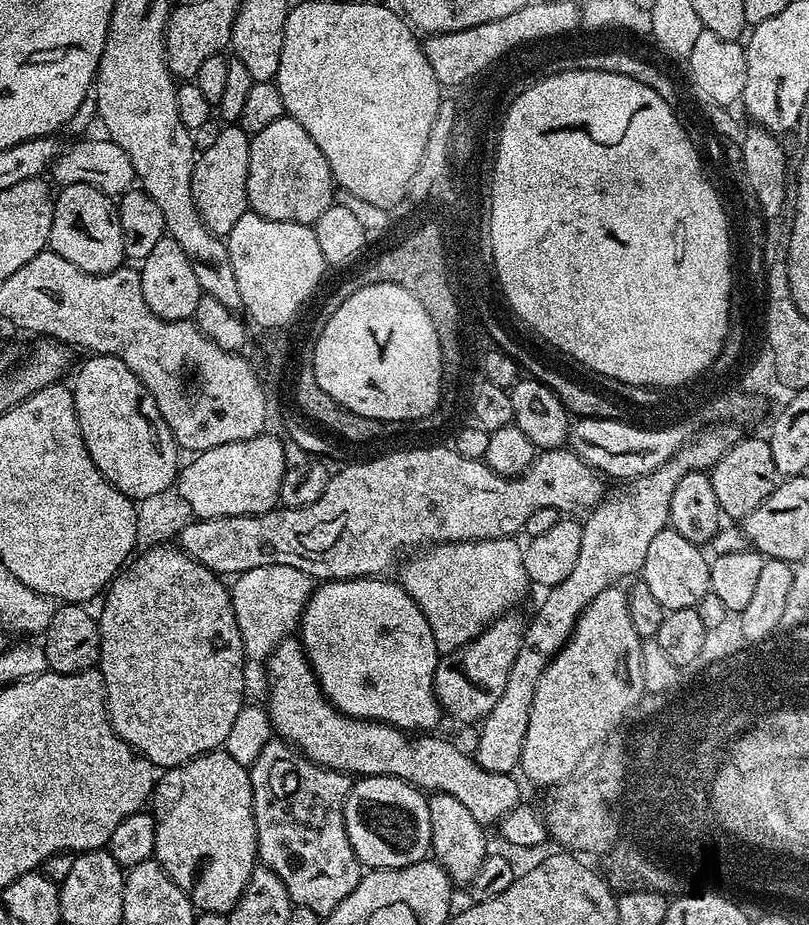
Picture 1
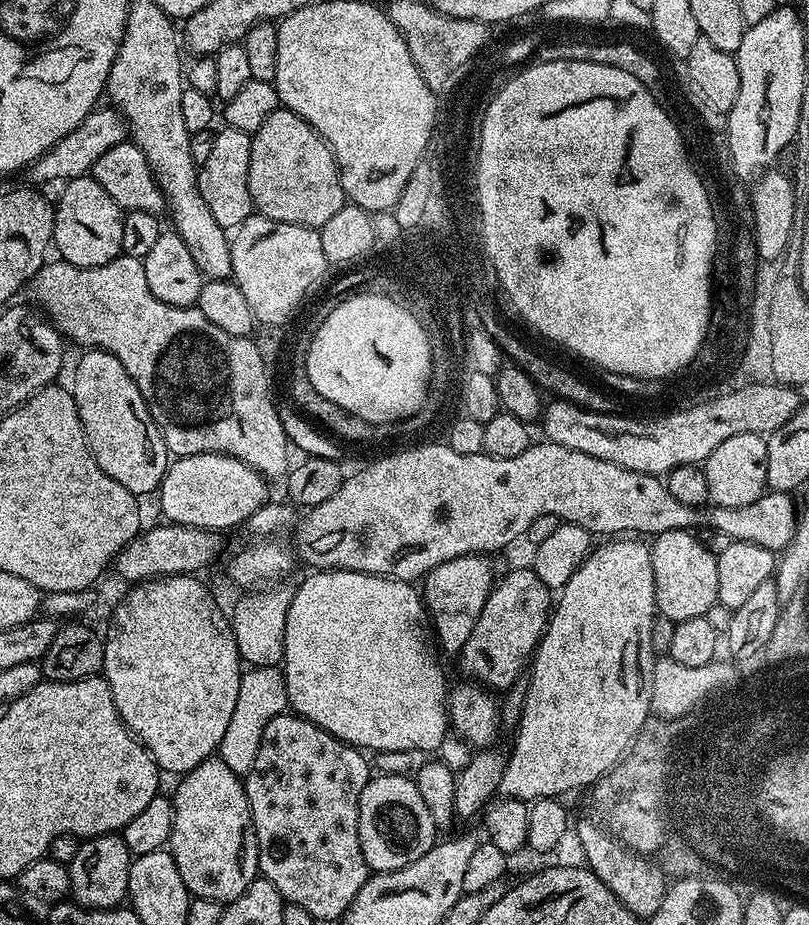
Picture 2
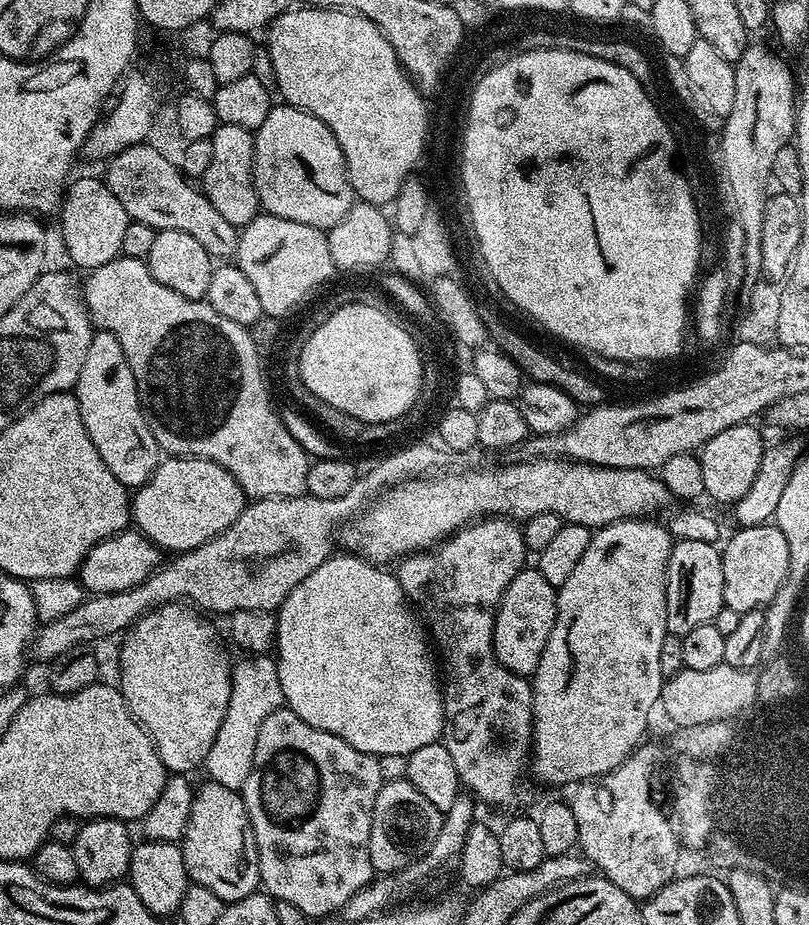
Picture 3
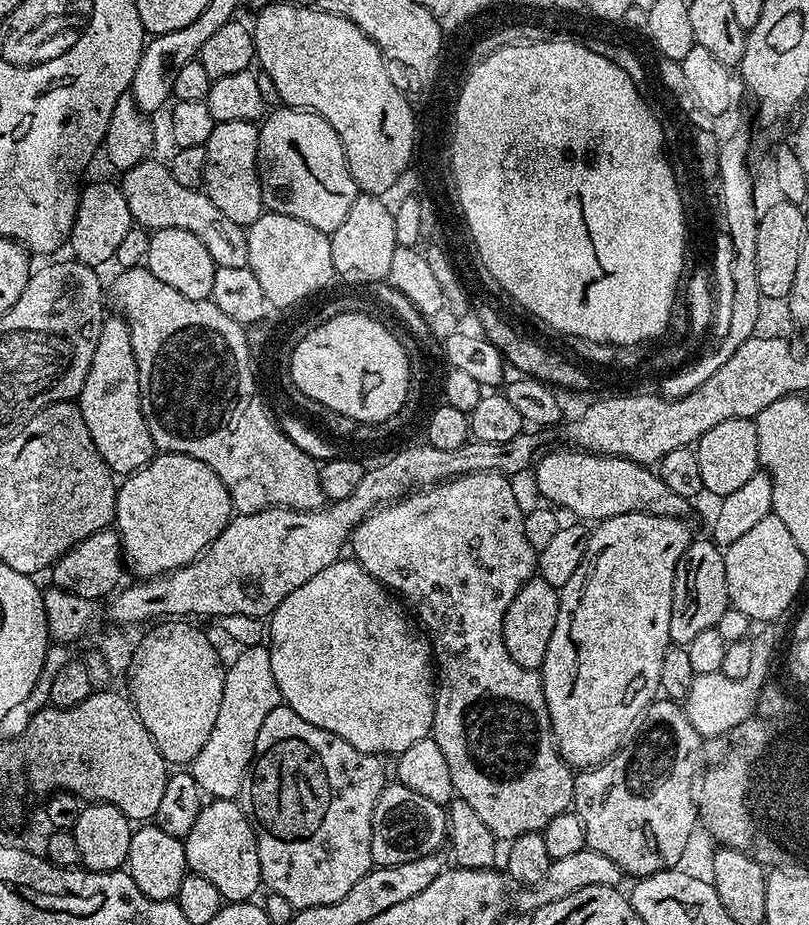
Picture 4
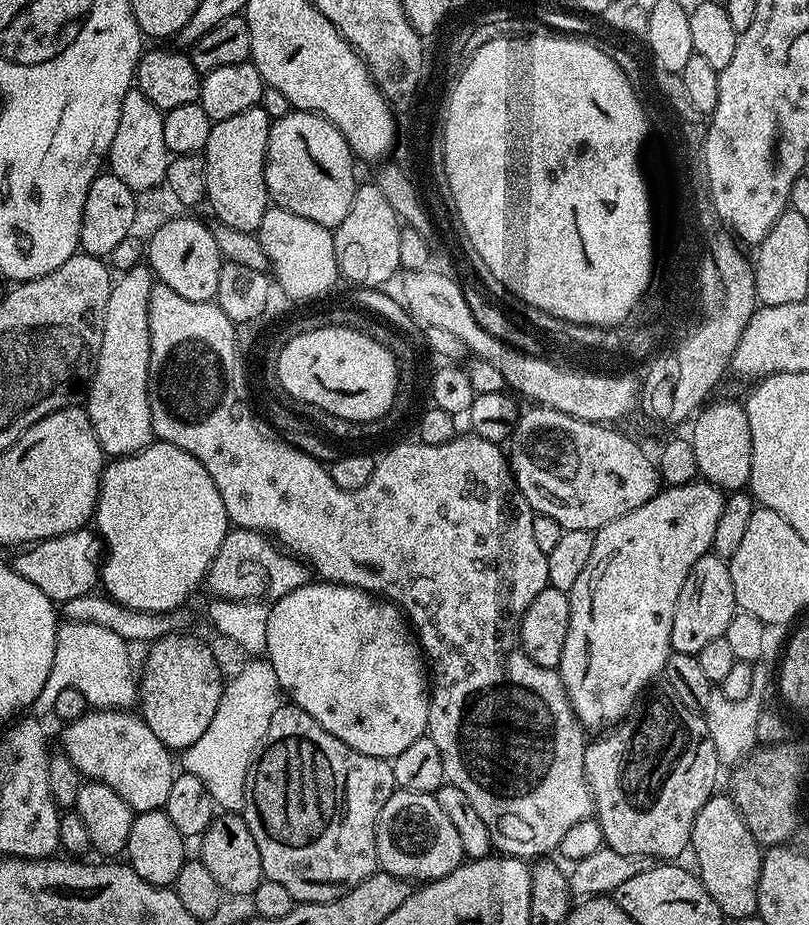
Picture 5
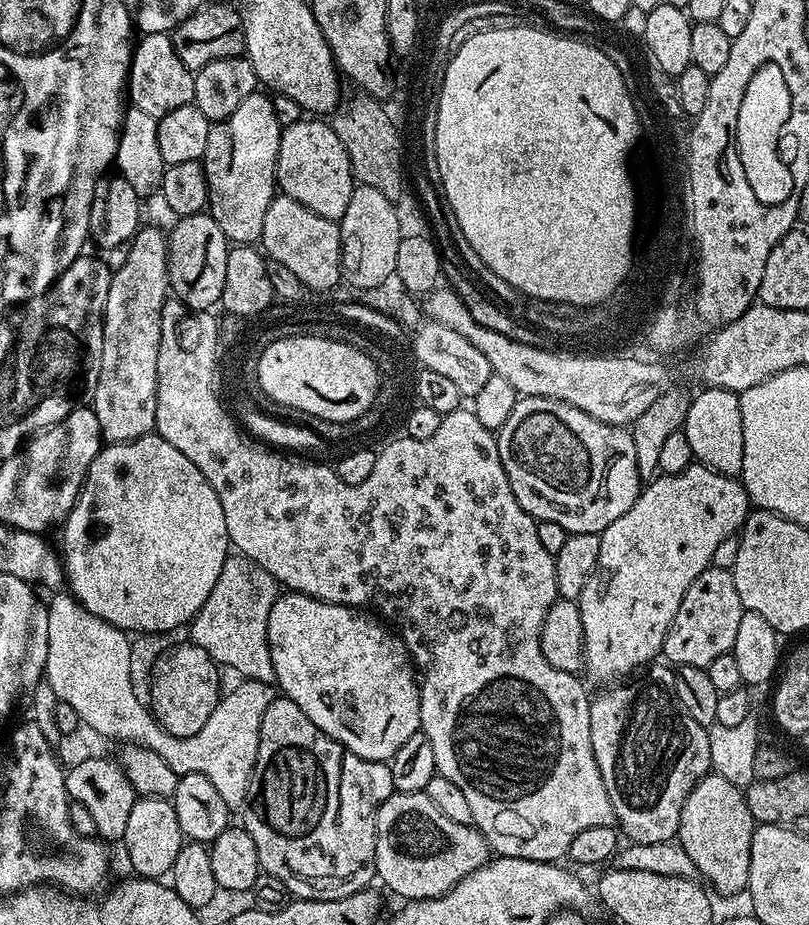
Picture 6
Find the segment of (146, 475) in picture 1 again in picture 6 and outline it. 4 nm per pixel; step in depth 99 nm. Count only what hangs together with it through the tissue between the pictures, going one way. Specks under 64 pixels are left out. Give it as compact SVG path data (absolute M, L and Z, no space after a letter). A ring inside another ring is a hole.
M141 227L130 241L126 262L112 273L110 294L106 294L102 330L102 370L90 401L98 418L100 435L107 443L121 444L149 435L156 426L158 398L158 346L162 338L162 306L170 299L168 282L168 237L165 229Z

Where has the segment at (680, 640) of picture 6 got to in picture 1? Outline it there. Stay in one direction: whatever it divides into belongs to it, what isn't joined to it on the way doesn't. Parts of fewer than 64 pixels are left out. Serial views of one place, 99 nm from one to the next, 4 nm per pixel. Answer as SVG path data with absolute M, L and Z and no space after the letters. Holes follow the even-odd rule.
M669 526L663 528L650 542L639 575L644 576L642 584L654 594L662 608L673 612L696 607L710 590L709 563L709 557L701 545L682 538L682 534L678 534Z

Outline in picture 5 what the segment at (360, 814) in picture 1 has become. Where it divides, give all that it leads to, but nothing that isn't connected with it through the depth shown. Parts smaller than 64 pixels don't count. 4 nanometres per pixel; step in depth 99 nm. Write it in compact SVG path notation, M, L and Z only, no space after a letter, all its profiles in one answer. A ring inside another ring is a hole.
M395 791L376 823L376 859L383 871L409 882L427 882L450 874L465 863L462 841L431 792Z

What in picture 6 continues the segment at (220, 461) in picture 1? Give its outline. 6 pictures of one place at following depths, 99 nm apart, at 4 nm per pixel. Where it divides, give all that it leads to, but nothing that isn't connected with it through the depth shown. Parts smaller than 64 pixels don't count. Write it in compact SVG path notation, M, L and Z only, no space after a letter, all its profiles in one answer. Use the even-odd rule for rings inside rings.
M149 434L121 444L105 443L100 452L90 462L90 470L84 479L82 490L78 494L76 504L70 510L70 514L64 520L60 532L60 544L58 551L62 557L64 571L66 573L66 588L71 595L90 614L98 614L106 622L110 622L115 628L120 628L129 634L141 632L171 632L175 633L176 628L188 626L192 619L202 609L202 604L214 589L214 584L222 571L222 564L230 553L228 543L228 531L226 530L226 514L222 514L222 502L218 502L218 494L214 494L214 486L202 478L202 470L182 454L182 450L174 450L166 438Z

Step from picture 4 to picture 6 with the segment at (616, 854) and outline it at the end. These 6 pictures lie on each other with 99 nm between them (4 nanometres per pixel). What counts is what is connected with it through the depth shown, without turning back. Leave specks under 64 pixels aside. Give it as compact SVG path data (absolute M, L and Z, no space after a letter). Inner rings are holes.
M653 663L632 679L613 683L605 687L608 688L605 692L591 697L590 742L594 746L594 758L598 762L602 782L606 782L606 794L610 794L610 806L614 806L619 831L625 837L628 835L627 839L634 844L666 842L676 836L682 806L690 790L694 790L696 783L709 775L712 767L709 729L694 722L694 718L686 714L686 706L678 702L674 671L667 663Z

